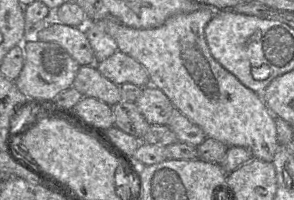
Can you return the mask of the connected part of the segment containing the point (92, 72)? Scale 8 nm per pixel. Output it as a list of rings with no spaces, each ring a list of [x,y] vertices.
[[[96,65],[80,66],[72,87],[83,97],[97,98],[109,106],[122,101],[120,86],[102,76]]]

